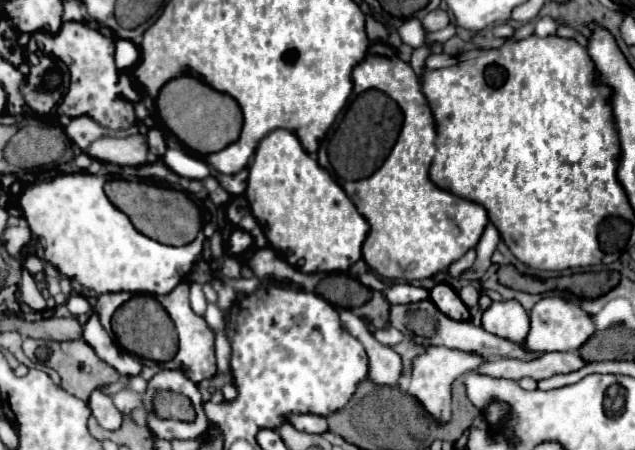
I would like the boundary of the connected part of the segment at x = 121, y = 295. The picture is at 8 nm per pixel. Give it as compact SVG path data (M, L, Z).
M117 292L117 294L103 294L97 298L97 304L95 304L95 312L99 314L101 318L101 324L103 326L111 326L111 316L113 312L125 302L129 300L129 294L127 292Z

